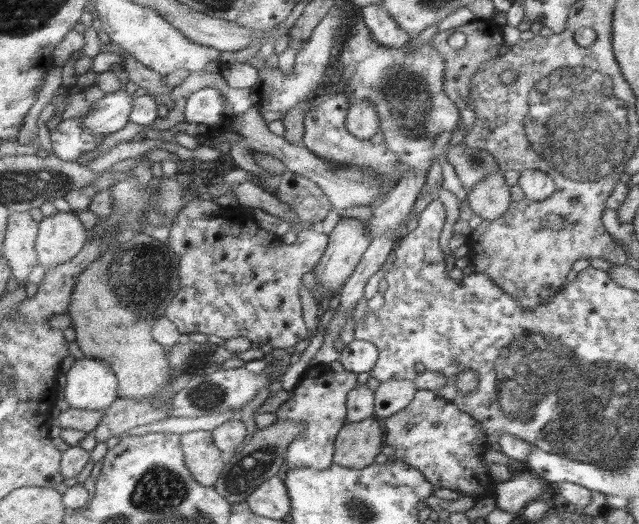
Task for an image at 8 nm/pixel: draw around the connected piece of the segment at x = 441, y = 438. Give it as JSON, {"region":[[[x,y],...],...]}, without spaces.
{"region":[[[419,390],[414,402],[406,410],[386,419],[385,424],[388,428],[388,444],[395,448],[397,458],[419,468],[436,488],[462,491],[468,496],[476,496],[477,499],[485,495],[493,495],[495,498],[492,478],[488,472],[491,464],[484,463],[483,457],[486,450],[494,446],[489,443],[488,434],[482,425],[451,401],[436,396],[433,390]]]}

